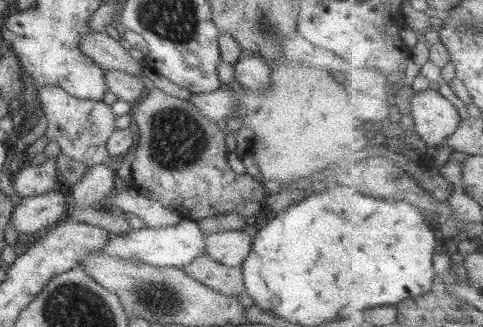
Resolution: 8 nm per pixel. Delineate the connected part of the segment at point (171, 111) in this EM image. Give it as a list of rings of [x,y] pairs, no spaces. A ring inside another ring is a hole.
[[[157,87],[150,94],[137,102],[133,116],[138,125],[139,140],[136,159],[131,165],[134,189],[142,196],[157,200],[162,205],[178,208],[183,219],[199,222],[210,216],[233,213],[235,207],[244,200],[262,202],[269,190],[260,178],[254,178],[247,173],[236,174],[228,164],[230,154],[225,139],[215,121],[200,113],[192,101],[174,97],[160,91]]]

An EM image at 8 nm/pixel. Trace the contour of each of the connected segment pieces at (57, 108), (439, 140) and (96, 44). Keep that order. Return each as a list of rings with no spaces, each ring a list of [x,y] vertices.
[[[56,85],[40,87],[40,96],[48,121],[44,137],[47,137],[49,142],[56,140],[62,154],[82,162],[88,168],[109,164],[111,159],[107,152],[107,141],[117,129],[117,116],[112,113],[110,105],[104,101],[78,99]]]
[[[436,89],[416,91],[413,108],[416,131],[429,147],[442,146],[462,125],[460,110]]]
[[[90,30],[82,33],[80,50],[86,56],[90,56],[105,71],[116,69],[128,74],[142,76],[148,65],[144,61],[133,58],[130,52],[120,45],[120,41],[108,35],[106,31]]]

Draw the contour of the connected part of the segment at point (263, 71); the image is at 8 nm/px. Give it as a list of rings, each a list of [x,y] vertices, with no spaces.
[[[244,53],[233,65],[235,79],[246,90],[262,93],[262,91],[266,91],[272,85],[270,84],[272,70],[262,56]]]

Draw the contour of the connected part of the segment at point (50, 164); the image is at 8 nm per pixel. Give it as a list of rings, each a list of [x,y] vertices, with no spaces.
[[[49,158],[43,164],[28,166],[13,172],[13,186],[22,199],[61,188],[56,175],[57,158]]]

